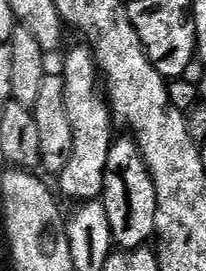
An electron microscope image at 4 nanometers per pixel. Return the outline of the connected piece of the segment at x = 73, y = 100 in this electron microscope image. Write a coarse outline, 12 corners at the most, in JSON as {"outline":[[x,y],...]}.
{"outline":[[92,46],[64,57],[72,154],[59,192],[97,200],[114,118]]}

